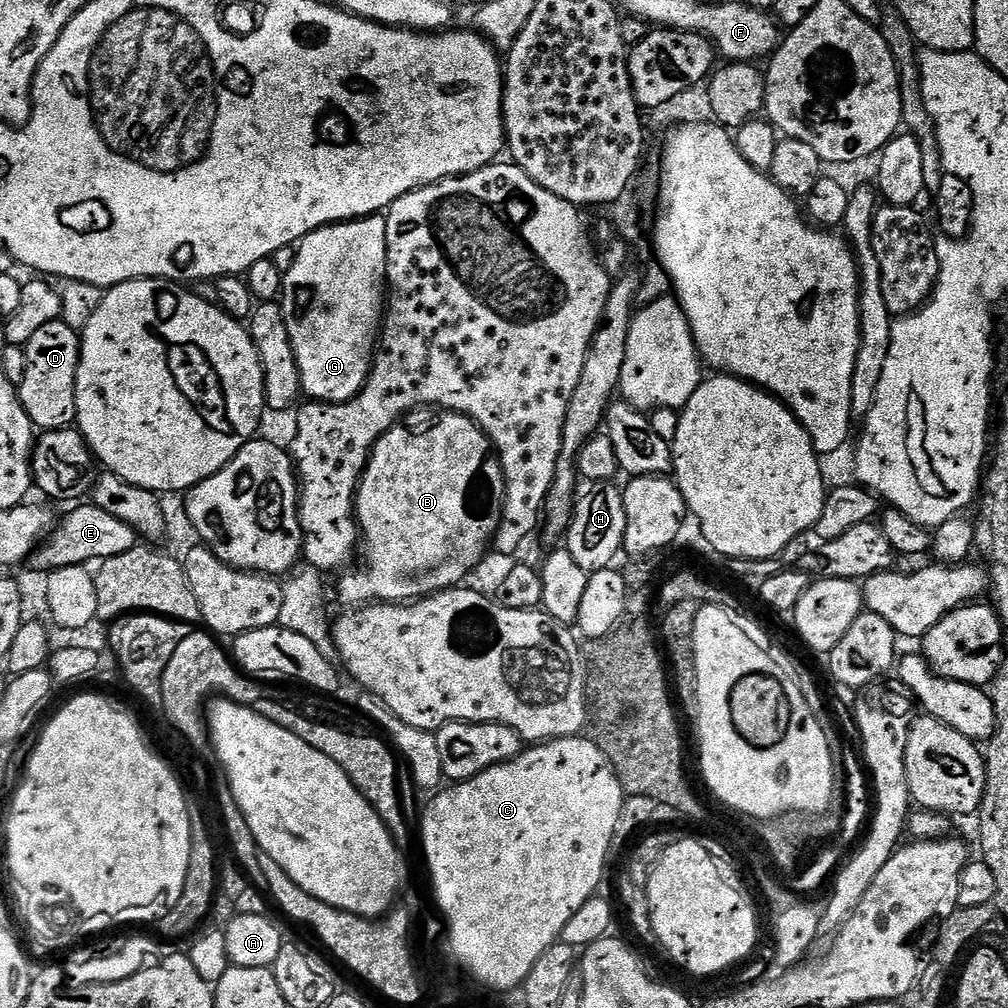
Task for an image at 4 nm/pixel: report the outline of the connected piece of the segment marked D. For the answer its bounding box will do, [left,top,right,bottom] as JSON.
[18,319,81,432]

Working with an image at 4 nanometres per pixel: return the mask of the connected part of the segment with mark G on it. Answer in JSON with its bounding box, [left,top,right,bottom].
[282,214,388,404]

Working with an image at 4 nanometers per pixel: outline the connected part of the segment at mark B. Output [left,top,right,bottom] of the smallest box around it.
[339,410,504,606]

